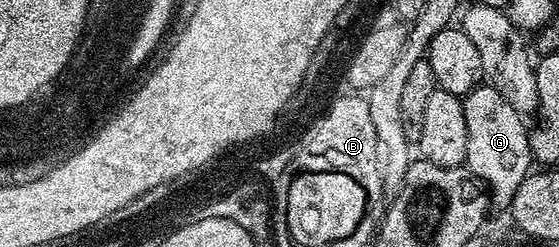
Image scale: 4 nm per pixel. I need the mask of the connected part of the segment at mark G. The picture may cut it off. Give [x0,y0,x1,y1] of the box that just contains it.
[462,85,533,209]

